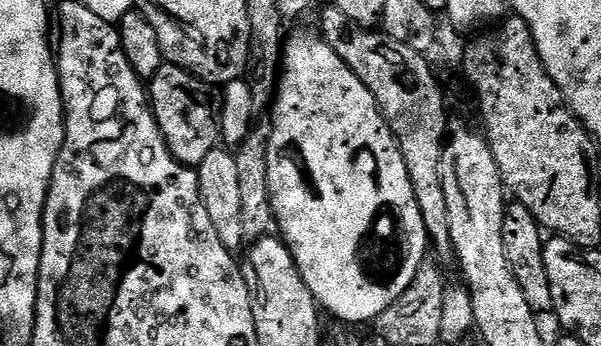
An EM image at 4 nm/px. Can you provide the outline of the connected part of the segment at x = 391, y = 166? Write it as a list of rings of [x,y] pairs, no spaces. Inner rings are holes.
[[[289,34],[282,48],[282,70],[270,122],[268,180],[272,208],[279,234],[292,248],[302,281],[306,281],[317,304],[344,323],[381,318],[414,281],[414,273],[426,261],[430,240],[406,173],[406,161],[376,98],[319,34]],[[380,203],[392,203],[400,211],[410,244],[404,275],[388,287],[372,287],[356,267],[356,242]]]

